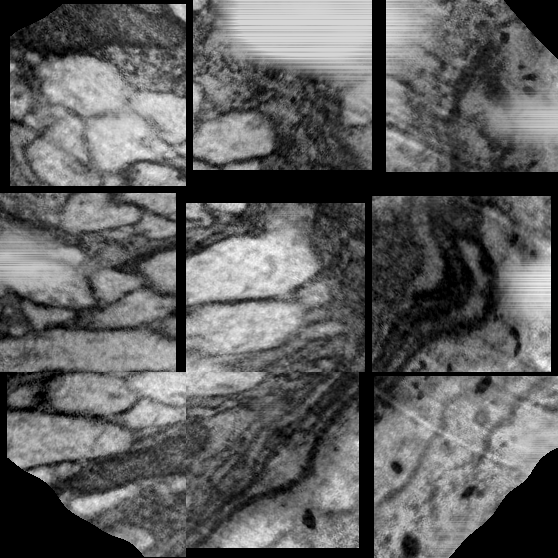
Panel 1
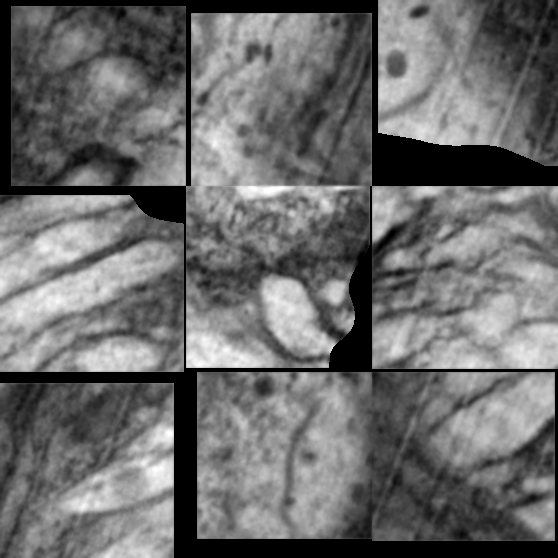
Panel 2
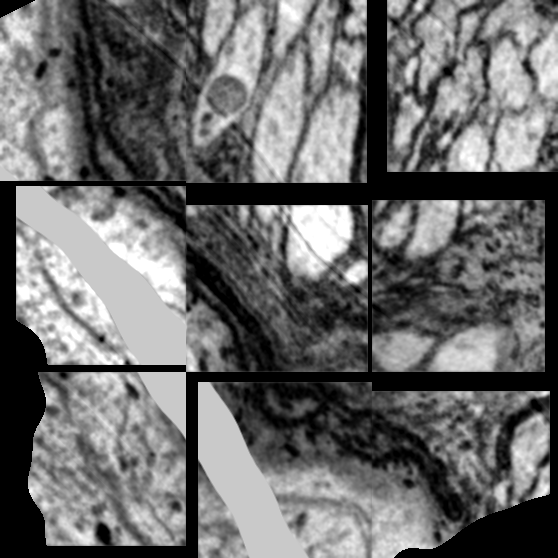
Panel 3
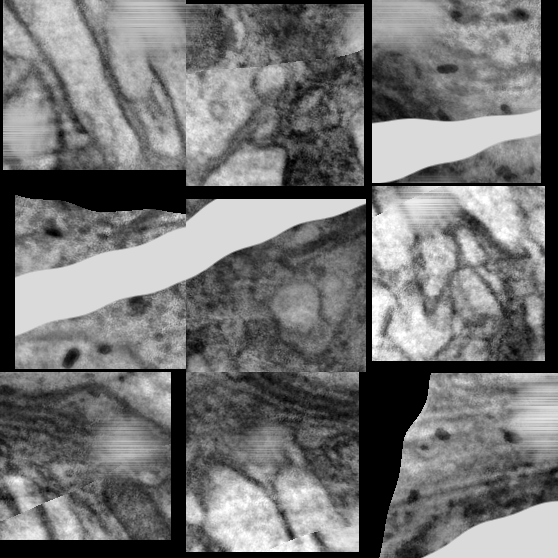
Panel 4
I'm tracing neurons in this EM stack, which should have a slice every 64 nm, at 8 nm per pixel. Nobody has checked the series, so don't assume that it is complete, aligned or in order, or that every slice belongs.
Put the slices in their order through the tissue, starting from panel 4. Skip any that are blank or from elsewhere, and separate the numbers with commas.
4, 1, 2, 3

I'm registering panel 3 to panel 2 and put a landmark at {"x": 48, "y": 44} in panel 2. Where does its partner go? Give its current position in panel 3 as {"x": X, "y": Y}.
{"x": 384, "y": 397}

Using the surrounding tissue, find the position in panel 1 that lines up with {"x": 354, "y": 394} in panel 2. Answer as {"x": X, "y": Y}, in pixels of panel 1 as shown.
{"x": 309, "y": 491}

